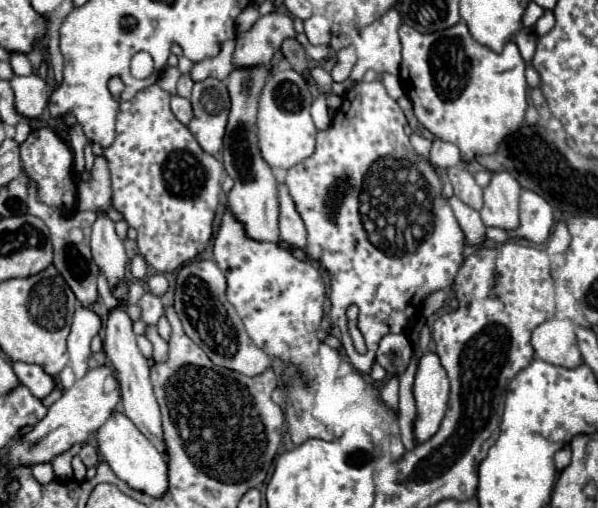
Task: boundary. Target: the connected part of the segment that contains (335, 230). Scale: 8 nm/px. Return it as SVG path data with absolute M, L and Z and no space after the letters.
M379 80L357 82L345 92L343 104L335 112L331 126L317 132L315 152L287 170L285 178L285 184L289 186L297 210L307 226L309 238L305 252L309 259L319 262L331 274L331 322L347 322L347 306L355 304L359 308L367 354L359 354L355 350L349 334L341 334L341 342L351 364L361 374L371 372L377 344L385 334L405 332L411 318L407 308L419 306L435 290L451 288L463 262L465 234L457 224L447 198L443 196L437 172L409 144L405 124L407 120L403 110L393 98L389 98Z

